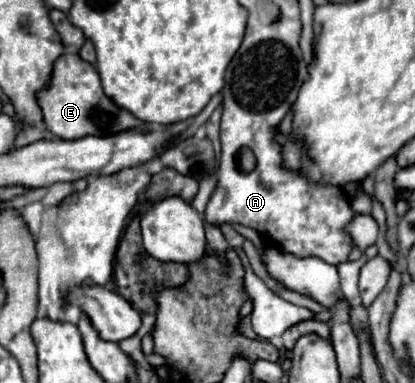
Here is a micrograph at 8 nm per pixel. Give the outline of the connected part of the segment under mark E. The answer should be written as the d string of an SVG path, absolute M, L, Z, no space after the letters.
M61 54L53 64L49 86L37 92L37 104L43 110L43 120L49 132L63 140L79 140L83 136L111 136L123 130L137 128L147 132L147 124L137 120L131 112L117 108L105 94L97 70L79 58L79 54Z

